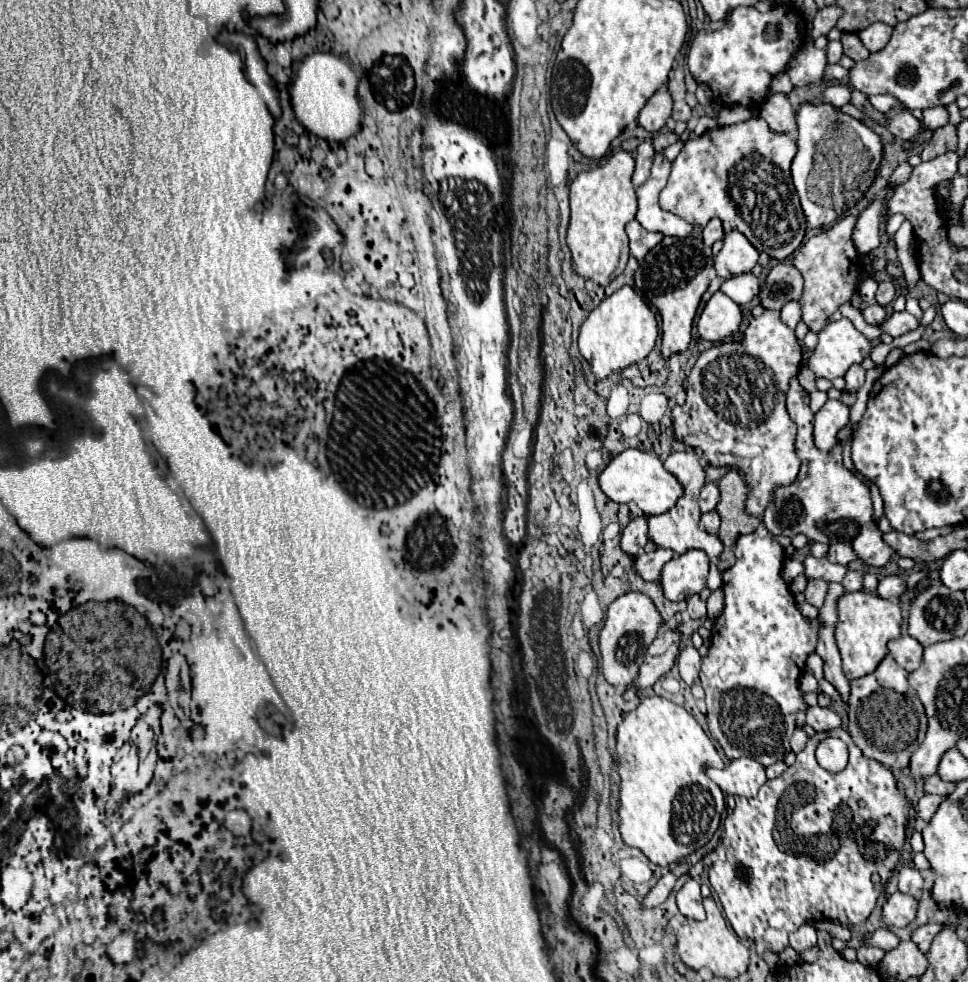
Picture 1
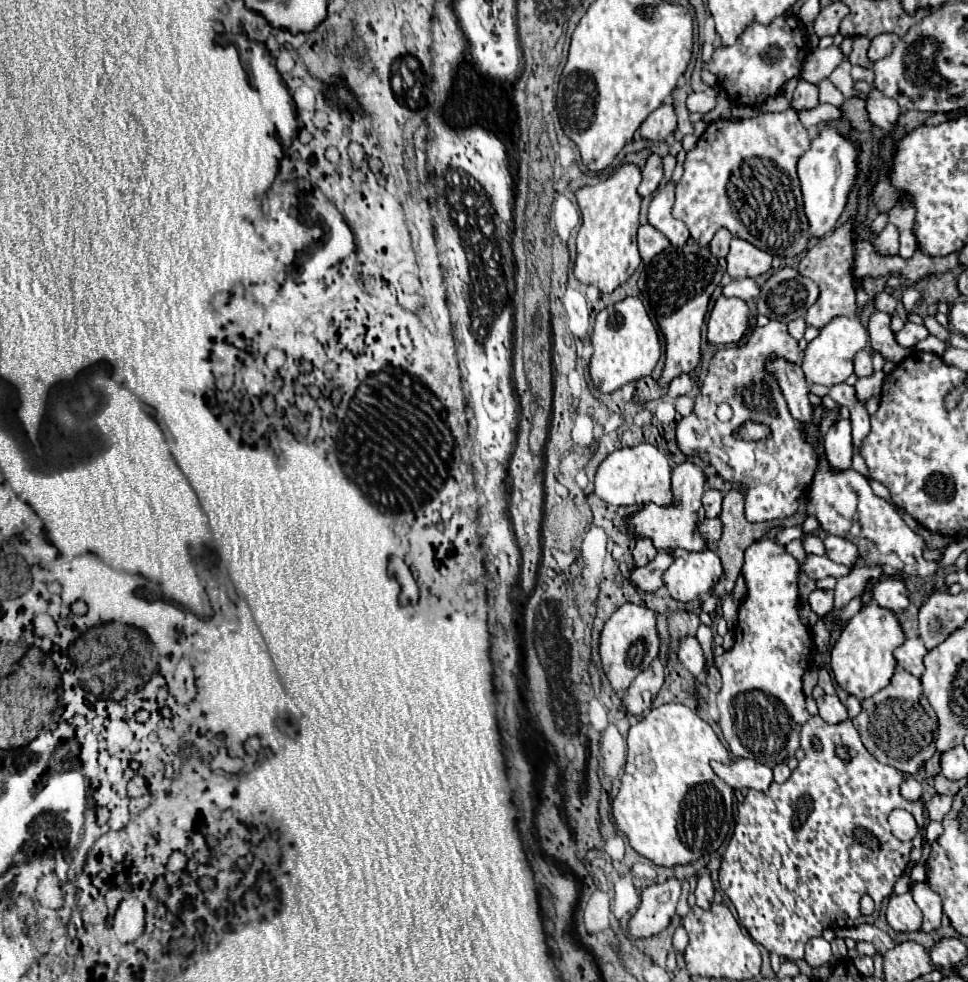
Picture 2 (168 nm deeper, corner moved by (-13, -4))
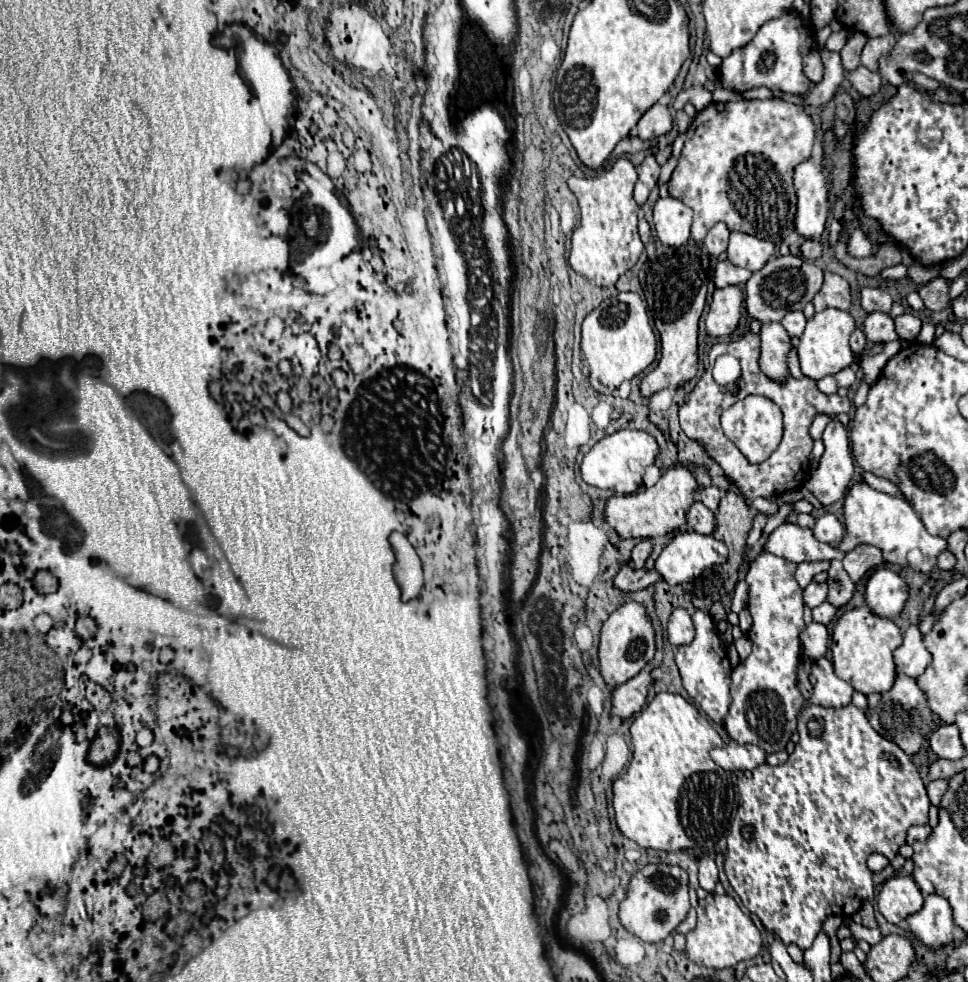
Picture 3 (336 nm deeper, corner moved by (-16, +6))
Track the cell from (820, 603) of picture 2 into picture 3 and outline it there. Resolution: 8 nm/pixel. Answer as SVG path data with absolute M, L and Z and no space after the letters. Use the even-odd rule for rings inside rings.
M814 580L802 590L802 598L804 598L804 604L806 604L808 608L820 606L820 604L826 600L826 594L828 594L826 584L818 584L818 582L814 582Z

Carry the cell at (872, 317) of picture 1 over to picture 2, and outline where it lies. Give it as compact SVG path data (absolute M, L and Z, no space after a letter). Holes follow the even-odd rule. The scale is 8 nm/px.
M873 312L869 318L869 340L871 340L871 350L877 350L883 354L885 360L891 362L901 362L905 360L913 350L905 350L895 342L895 334L891 332L891 316L885 312Z

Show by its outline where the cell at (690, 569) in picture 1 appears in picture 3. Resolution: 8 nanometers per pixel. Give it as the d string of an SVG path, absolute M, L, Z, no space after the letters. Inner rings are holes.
M676 532L656 558L656 572L670 584L684 584L698 578L704 568L722 564L728 558L728 548L714 536L696 532Z

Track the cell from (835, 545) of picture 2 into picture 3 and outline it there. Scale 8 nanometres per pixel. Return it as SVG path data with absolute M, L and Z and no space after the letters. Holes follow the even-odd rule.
M824 514L816 520L812 532L814 532L816 540L836 546L844 536L844 524L834 514Z

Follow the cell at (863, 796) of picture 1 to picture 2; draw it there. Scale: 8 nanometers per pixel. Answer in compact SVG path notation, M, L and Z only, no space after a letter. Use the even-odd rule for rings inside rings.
M811 716L803 730L801 730L801 748L805 750L805 758L799 762L799 766L791 772L791 778L783 784L777 784L773 782L769 786L767 792L757 792L757 790L749 790L747 796L745 796L745 802L739 806L739 818L737 818L737 824L735 824L735 832L733 832L733 838L725 850L725 856L723 856L723 862L721 862L721 868L719 868L719 886L721 890L729 896L729 900L733 902L737 914L739 914L739 924L747 928L747 932L751 934L751 938L755 942L759 942L763 948L767 948L769 952L775 952L779 956L785 956L787 960L795 962L799 958L803 958L803 946L807 944L809 938L813 936L819 936L819 924L821 928L853 928L853 926L861 926L861 924L873 924L881 912L881 906L883 906L883 900L889 898L893 894L893 886L895 882L901 878L903 870L905 870L905 864L909 862L909 854L911 850L915 848L915 840L909 840L909 842L901 842L897 840L893 834L891 834L891 828L889 828L889 814L891 810L895 808L903 808L907 812L911 812L917 820L917 826L923 828L923 804L921 802L907 802L901 794L899 794L899 786L901 782L905 780L903 774L891 766L885 766L881 762L877 762L863 746L857 730L853 728L851 720L845 720L845 722L839 722L839 724L827 724L823 722L819 716ZM813 740L819 740L821 742L821 750L813 748ZM837 744L845 744L847 748L851 748L851 760L849 762L841 762L835 758L833 754L833 748ZM863 894L869 894L875 902L875 912L871 916L861 916L859 912L859 900Z

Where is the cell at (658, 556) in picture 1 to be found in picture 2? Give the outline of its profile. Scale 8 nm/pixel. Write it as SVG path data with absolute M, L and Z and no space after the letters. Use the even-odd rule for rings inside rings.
M659 552L653 562L631 572L633 584L643 592L655 592L663 586L663 572L671 566L675 556L671 552Z

